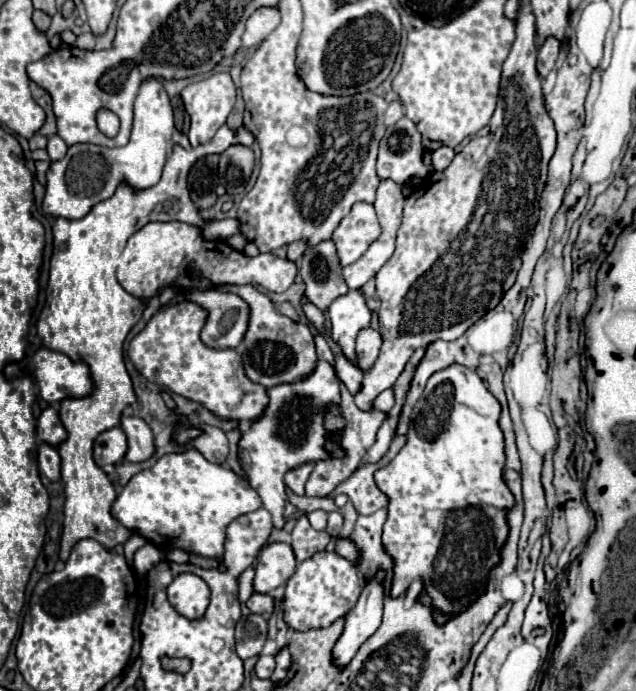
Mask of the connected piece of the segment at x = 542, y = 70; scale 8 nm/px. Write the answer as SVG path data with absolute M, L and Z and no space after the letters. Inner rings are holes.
M548 37L548 39L544 41L544 45L540 47L536 67L538 67L538 73L540 73L542 77L546 77L546 75L558 65L560 47L562 47L562 43L560 43L556 37Z

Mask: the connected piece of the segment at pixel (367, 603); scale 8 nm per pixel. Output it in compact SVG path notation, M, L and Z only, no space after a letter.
M378 573L372 581L366 583L358 603L346 615L344 631L332 649L332 663L338 669L344 669L358 653L360 645L364 645L364 641L368 641L368 637L372 637L372 633L376 633L376 629L380 627L384 599L384 591L380 585L382 577L384 575Z

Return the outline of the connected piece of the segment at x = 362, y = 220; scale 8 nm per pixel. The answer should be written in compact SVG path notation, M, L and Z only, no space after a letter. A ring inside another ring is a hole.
M364 201L352 205L350 213L340 221L340 225L334 229L332 235L340 265L346 267L358 261L378 235L380 235L380 225L374 207Z

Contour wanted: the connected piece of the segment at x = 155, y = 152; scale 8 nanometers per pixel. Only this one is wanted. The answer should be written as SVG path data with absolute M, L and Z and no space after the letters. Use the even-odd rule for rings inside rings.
M158 79L144 81L140 87L140 93L136 97L136 103L134 103L132 135L124 147L112 149L112 147L94 147L92 143L76 143L68 149L64 159L50 163L50 169L46 173L46 179L48 179L46 195L42 201L44 213L54 215L54 217L64 217L64 219L80 219L92 209L92 205L98 205L100 201L106 201L108 197L112 197L112 193L120 187L120 183L128 185L130 189L150 189L160 179L162 167L166 163L166 155L172 149L171 137L173 132L174 115L172 115L170 97L166 95L166 91L162 89L162 83Z

